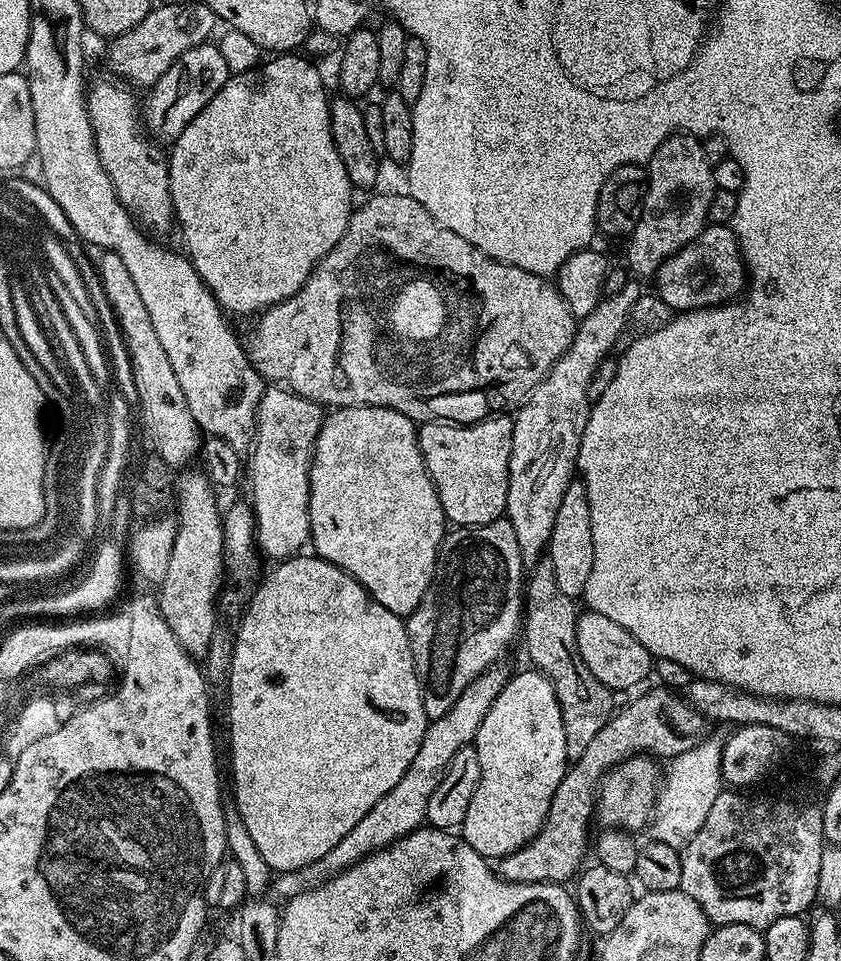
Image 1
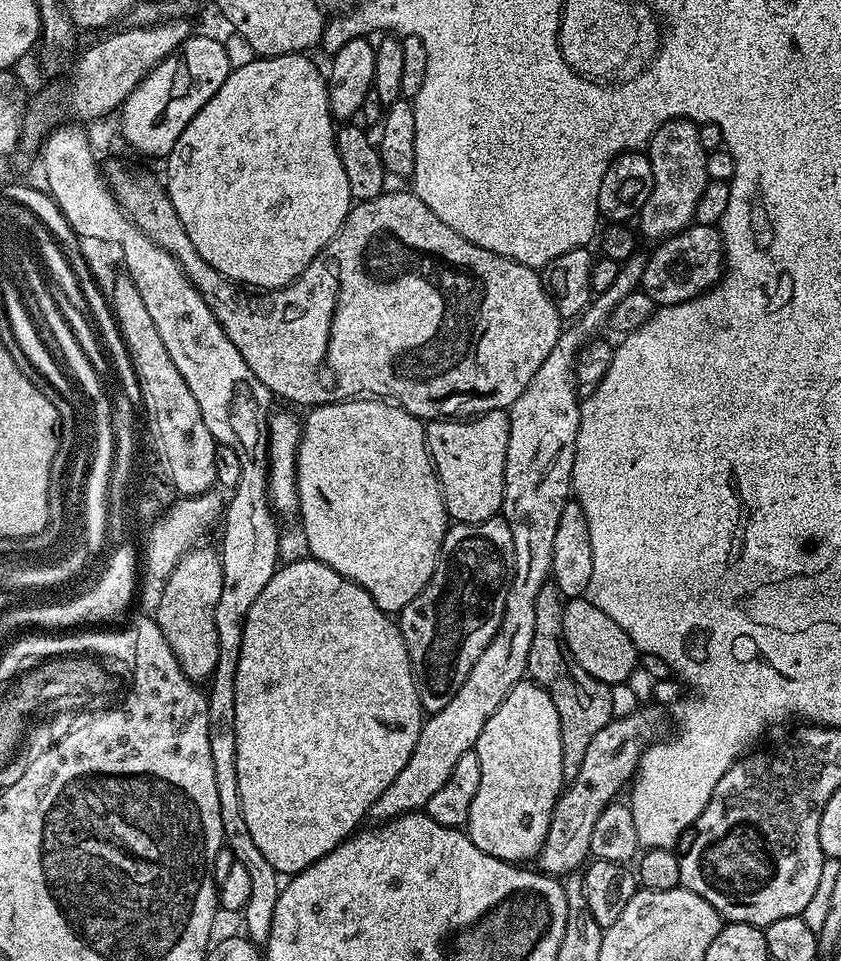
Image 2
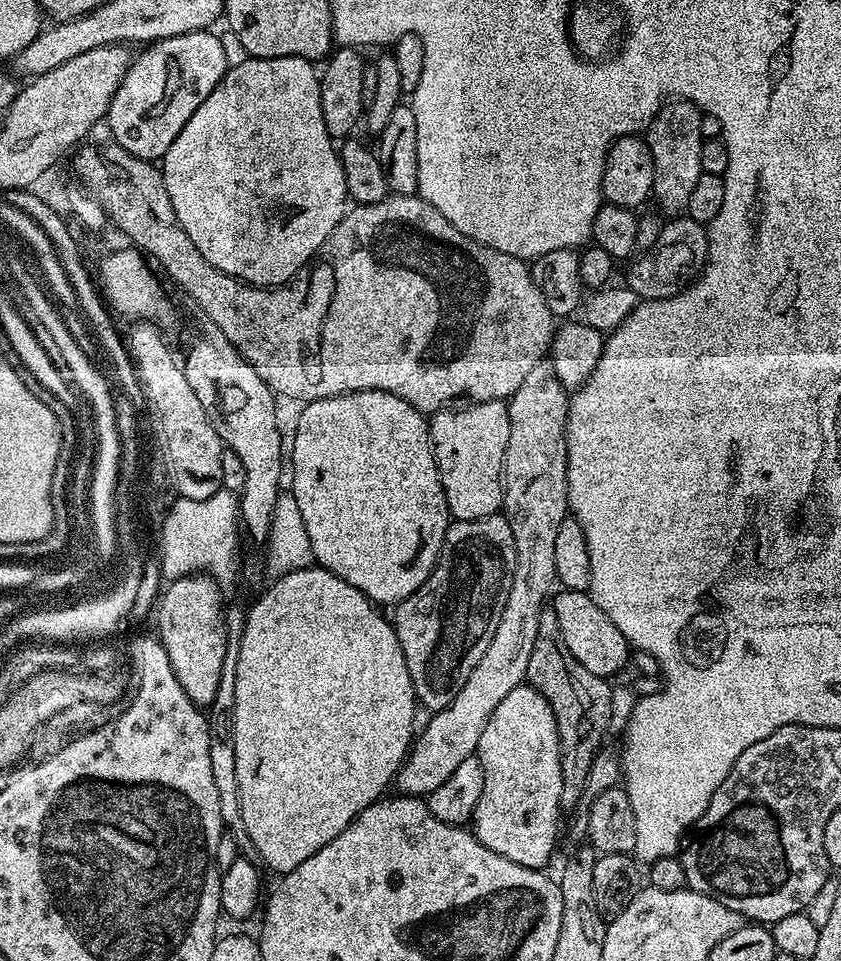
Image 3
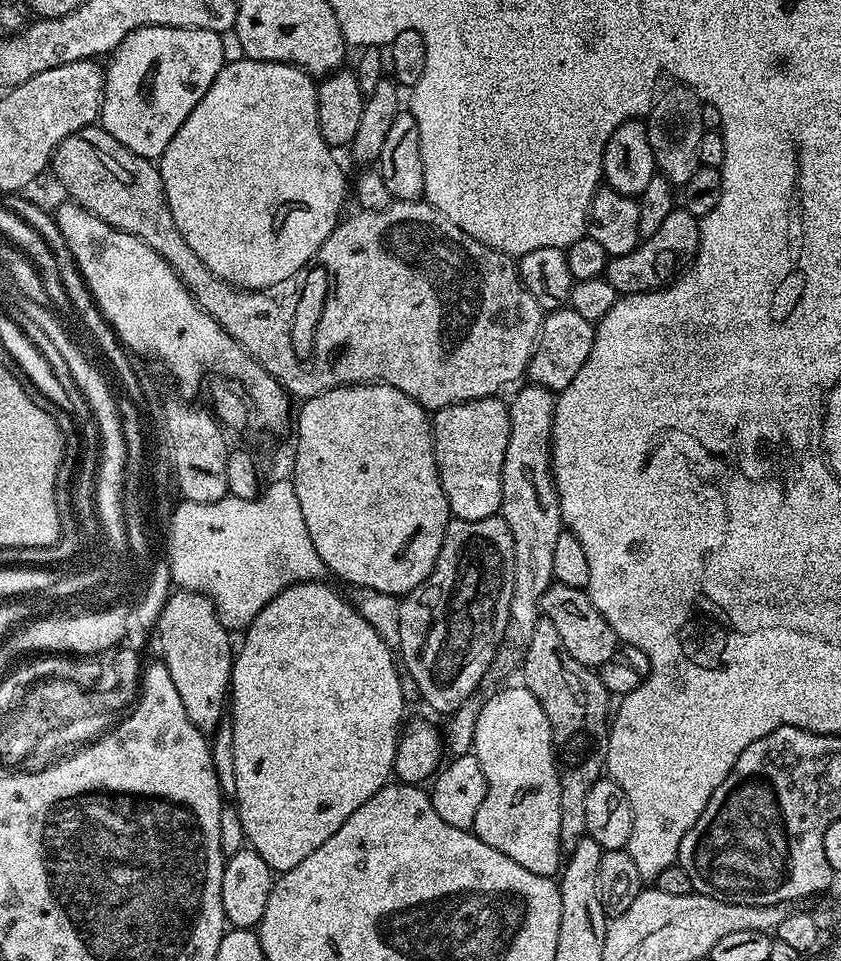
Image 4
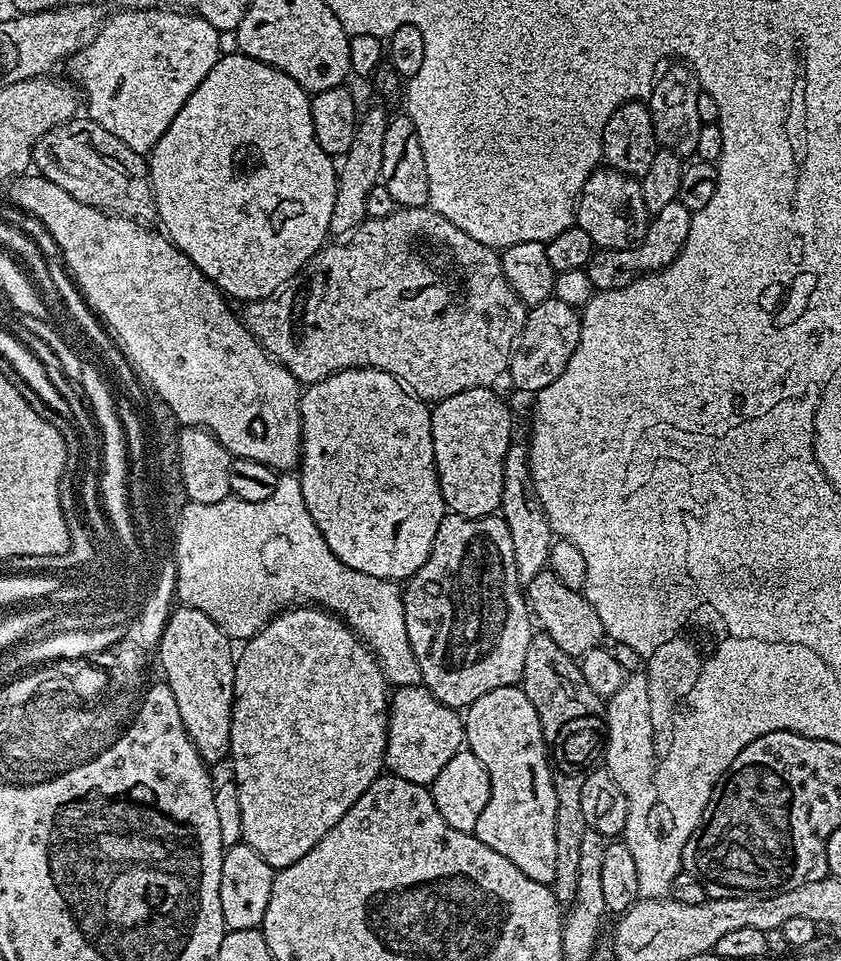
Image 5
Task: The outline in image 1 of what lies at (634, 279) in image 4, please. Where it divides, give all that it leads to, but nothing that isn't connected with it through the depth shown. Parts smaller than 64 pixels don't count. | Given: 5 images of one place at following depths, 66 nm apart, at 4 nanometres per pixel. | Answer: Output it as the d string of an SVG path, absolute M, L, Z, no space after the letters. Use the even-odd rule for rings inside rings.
M709 223L698 238L682 246L682 250L658 266L654 283L655 294L676 314L695 308L712 308L715 304L727 304L737 299L746 288L746 269L740 244L731 227L728 224Z

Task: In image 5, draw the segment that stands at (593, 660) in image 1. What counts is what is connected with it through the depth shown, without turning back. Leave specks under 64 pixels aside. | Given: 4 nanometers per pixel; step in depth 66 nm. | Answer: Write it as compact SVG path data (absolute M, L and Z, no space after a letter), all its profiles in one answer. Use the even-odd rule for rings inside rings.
M545 570L534 574L534 578L526 585L526 603L535 623L547 636L554 638L554 642L561 650L566 650L566 654L570 654L574 658L581 658L586 656L588 651L601 647L602 641L605 639L604 627L602 622L598 622L598 613L594 610L594 606L590 606L590 602L584 597L583 592L570 590L570 586L565 586L552 572Z

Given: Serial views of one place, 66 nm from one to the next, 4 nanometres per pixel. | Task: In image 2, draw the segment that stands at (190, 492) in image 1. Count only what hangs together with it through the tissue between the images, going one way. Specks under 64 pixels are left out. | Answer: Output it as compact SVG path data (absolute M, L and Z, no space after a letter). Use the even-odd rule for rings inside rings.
M197 546L184 554L174 566L168 579L163 581L160 605L154 619L166 638L178 666L189 678L204 682L211 677L214 666L218 666L218 629L214 626L214 606L222 595L222 566L220 553L215 547Z

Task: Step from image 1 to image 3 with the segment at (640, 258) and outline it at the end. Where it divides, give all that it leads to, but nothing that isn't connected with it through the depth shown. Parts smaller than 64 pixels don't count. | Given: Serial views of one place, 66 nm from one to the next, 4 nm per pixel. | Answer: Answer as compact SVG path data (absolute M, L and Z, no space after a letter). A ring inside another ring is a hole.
M672 98L656 112L656 117L646 129L648 149L654 158L654 186L652 196L668 214L680 214L690 202L694 185L704 173L702 170L702 113L689 100Z

